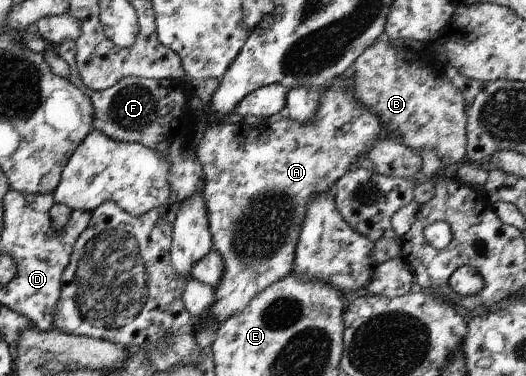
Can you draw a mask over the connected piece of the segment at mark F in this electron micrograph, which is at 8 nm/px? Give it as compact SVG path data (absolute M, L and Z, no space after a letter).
M62 40L55 46L58 56L66 62L70 70L69 82L78 86L92 102L94 110L94 129L102 132L107 138L139 143L145 148L150 148L158 154L164 154L170 164L168 172L168 184L177 201L180 202L194 192L201 192L204 186L204 174L200 168L200 162L195 154L184 156L184 150L190 150L192 146L192 134L202 128L202 119L198 119L188 106L188 100L192 98L192 89L179 79L144 79L128 76L118 80L111 88L100 91L88 90L81 84L75 67L75 41Z

